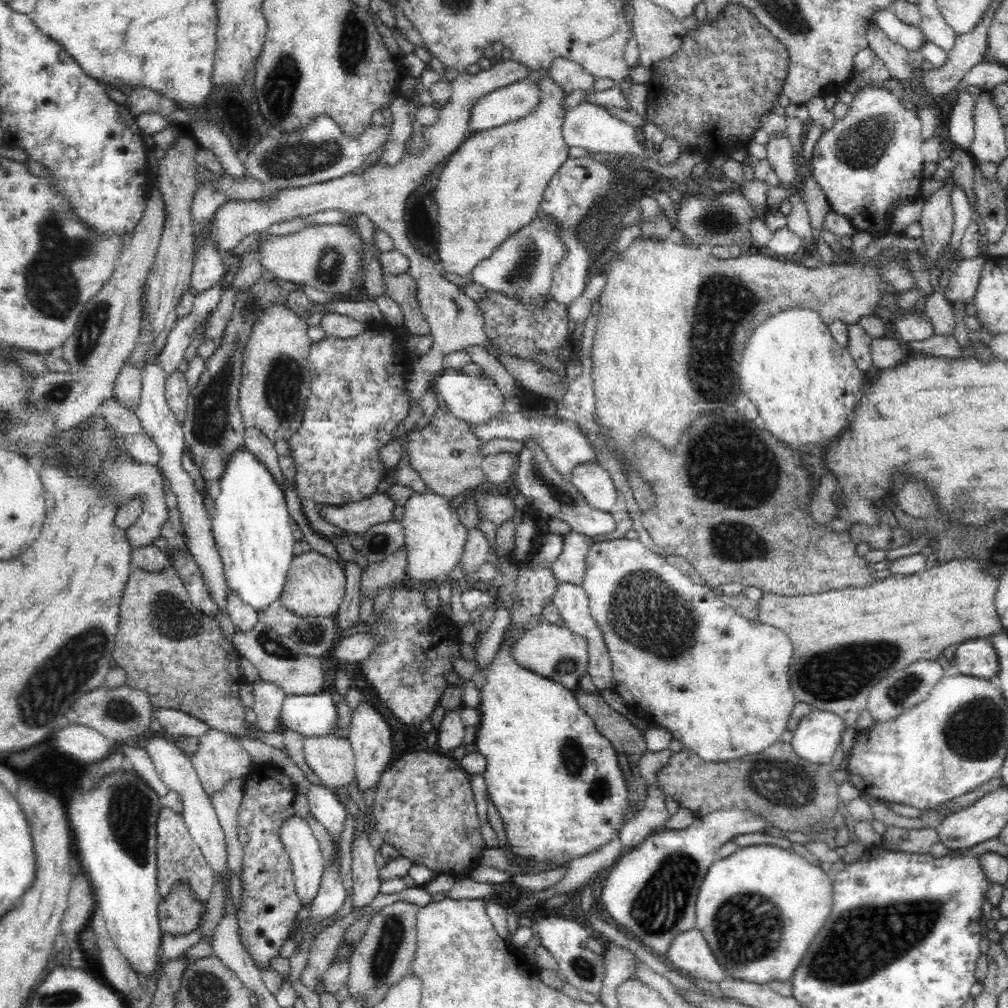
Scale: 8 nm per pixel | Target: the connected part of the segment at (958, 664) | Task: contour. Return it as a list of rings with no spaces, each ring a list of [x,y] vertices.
[[[990,637],[970,639],[956,648],[950,660],[954,672],[979,679],[990,679],[998,674],[998,657]]]

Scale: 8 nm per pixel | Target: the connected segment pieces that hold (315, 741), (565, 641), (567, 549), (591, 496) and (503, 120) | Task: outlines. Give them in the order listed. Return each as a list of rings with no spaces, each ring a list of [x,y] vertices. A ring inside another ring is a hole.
[[[306,737],[305,761],[326,786],[346,788],[355,777],[355,754],[348,738]]]
[[[540,623],[527,627],[518,639],[514,640],[511,656],[520,667],[552,680],[573,692],[578,686],[582,674],[587,672],[589,658],[586,639],[578,636],[565,626],[554,623]]]
[[[572,530],[563,535],[562,552],[551,570],[558,583],[582,584],[587,569],[586,555],[592,543],[591,537]]]
[[[596,461],[582,462],[572,469],[569,480],[586,497],[590,507],[609,513],[616,501],[616,488],[606,469]]]
[[[528,79],[496,89],[475,102],[469,120],[470,131],[475,133],[520,120],[536,108],[540,99],[539,84]]]

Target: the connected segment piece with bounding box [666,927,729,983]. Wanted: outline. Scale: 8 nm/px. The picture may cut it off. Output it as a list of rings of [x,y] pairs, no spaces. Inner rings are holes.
[[[697,927],[676,936],[667,950],[666,958],[676,968],[696,979],[718,983],[729,976],[716,960],[708,941]]]

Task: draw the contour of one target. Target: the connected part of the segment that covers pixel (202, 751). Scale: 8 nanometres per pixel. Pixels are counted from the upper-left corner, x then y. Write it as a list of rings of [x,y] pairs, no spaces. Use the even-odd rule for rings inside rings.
[[[208,729],[199,736],[197,752],[188,756],[206,794],[218,792],[229,780],[247,776],[251,756],[229,734]]]

